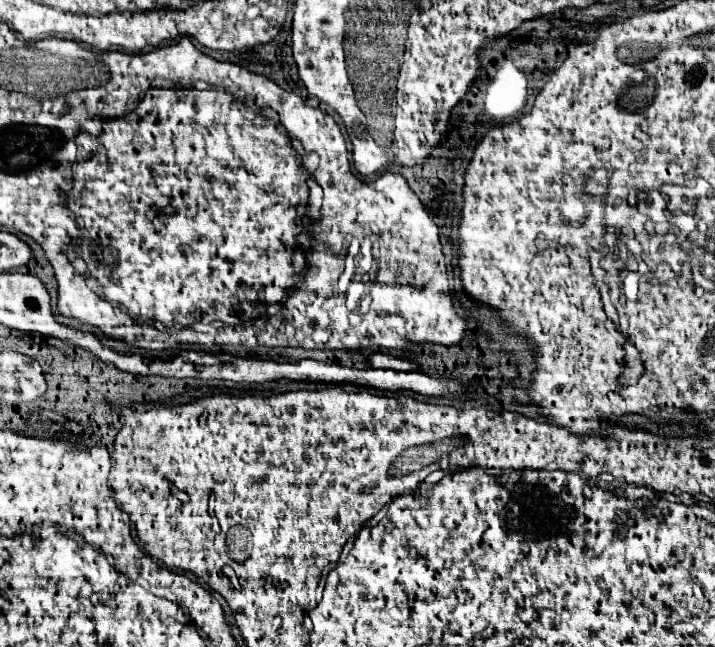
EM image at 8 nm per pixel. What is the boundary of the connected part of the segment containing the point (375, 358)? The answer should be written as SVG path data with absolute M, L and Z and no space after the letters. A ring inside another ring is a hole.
M373 354L371 356L371 366L373 368L395 368L395 370L415 370L415 364L409 360L401 360L401 358L393 358L387 354Z

